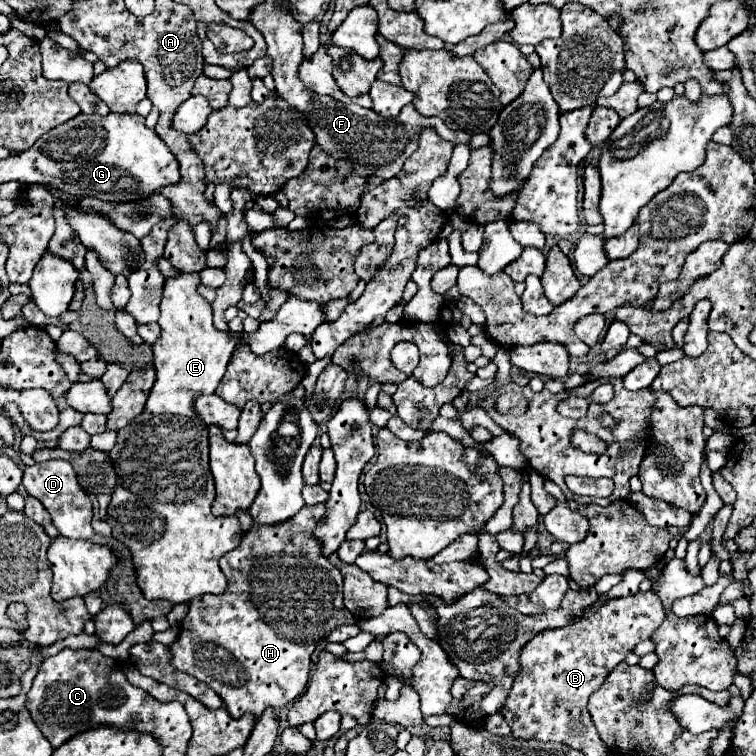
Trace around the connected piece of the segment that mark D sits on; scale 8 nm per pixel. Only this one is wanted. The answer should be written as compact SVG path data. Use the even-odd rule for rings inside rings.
M49 460L49 462L41 462L41 464L31 464L31 466L25 466L23 470L23 488L29 496L37 498L45 510L51 514L53 518L53 524L57 526L59 534L61 536L67 536L67 538L81 538L81 540L88 540L97 544L107 544L107 546L113 546L115 550L119 550L125 560L119 562L113 570L111 570L111 578L121 578L121 576L127 576L127 574L133 574L133 562L131 562L131 554L129 550L117 542L115 538L101 538L99 534L93 532L91 528L91 520L93 518L93 506L91 496L85 492L85 488L79 484L77 480L77 474L73 470L73 466L65 460Z

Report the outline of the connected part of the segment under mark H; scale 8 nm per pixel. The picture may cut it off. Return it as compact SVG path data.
M325 504L303 506L293 520L277 528L251 528L241 544L219 560L221 572L227 578L227 590L221 596L205 594L189 602L189 612L181 622L179 636L169 646L169 662L179 672L191 674L211 686L221 696L231 716L241 716L245 712L261 716L265 708L273 708L275 714L279 714L283 706L305 692L311 654L317 642L325 640L337 626L355 624L355 618L343 606L343 576L321 556L321 544L313 540L313 528L323 516Z

